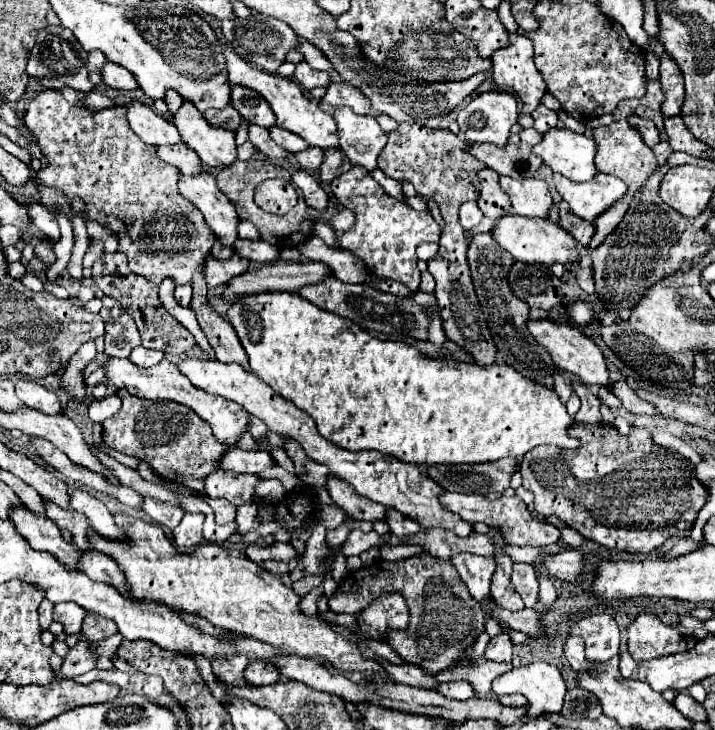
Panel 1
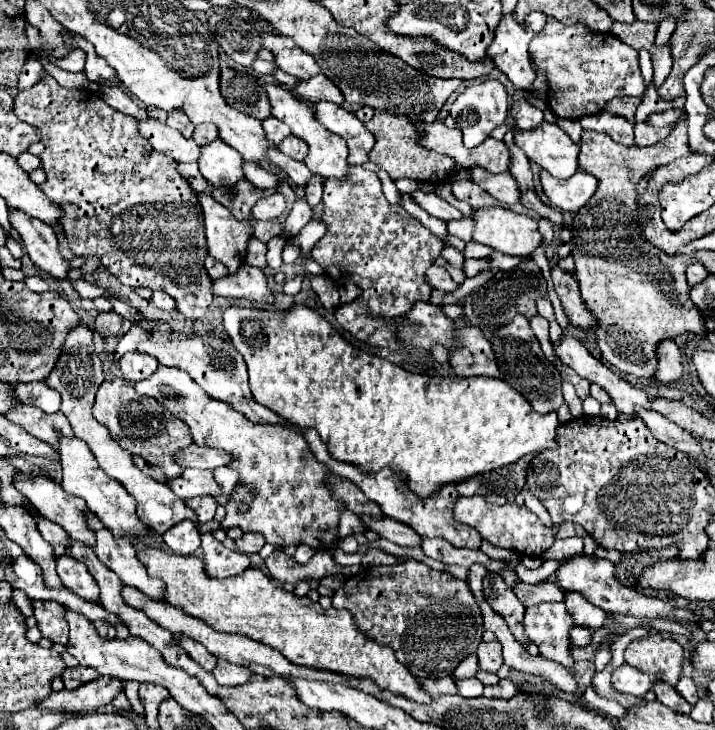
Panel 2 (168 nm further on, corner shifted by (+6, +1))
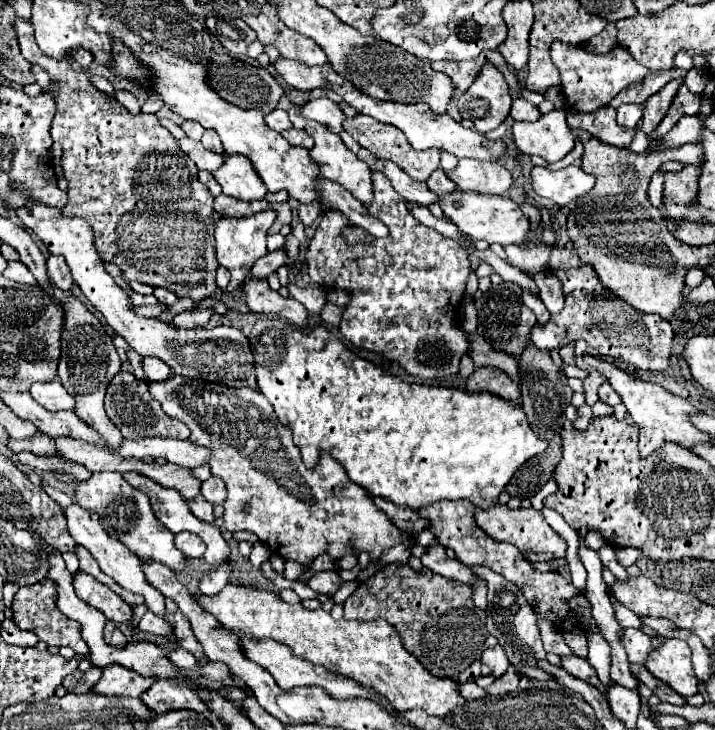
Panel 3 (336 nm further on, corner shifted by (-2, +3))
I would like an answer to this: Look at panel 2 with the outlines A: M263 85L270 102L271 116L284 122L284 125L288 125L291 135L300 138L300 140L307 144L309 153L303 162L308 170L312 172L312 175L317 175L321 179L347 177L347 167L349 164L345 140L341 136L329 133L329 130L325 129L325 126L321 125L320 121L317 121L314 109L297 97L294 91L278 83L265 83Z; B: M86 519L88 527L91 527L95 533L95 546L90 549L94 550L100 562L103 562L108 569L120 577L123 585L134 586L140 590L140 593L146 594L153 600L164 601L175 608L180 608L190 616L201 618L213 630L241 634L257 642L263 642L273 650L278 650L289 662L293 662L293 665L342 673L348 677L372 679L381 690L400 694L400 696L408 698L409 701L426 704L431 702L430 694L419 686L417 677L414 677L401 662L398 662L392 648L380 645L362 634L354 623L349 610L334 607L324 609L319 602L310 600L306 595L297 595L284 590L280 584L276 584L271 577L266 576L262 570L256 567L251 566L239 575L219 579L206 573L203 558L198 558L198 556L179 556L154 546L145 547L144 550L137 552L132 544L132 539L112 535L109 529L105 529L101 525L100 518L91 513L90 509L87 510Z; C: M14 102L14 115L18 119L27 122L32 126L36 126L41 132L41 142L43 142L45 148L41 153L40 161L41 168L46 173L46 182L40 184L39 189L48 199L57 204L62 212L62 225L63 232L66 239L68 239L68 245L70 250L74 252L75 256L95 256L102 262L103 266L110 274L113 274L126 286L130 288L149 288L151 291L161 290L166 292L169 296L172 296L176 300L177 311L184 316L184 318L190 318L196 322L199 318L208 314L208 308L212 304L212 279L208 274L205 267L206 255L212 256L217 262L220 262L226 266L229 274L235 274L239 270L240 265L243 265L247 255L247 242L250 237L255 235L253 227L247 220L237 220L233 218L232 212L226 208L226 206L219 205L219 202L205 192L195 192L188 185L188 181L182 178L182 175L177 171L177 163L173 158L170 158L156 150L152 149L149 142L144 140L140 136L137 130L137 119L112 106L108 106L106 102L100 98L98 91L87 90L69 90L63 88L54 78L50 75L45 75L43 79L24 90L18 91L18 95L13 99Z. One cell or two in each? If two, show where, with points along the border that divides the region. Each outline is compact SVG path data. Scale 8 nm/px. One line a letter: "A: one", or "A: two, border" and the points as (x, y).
A: one
B: two, border (137, 552), (136, 556), (146, 571), (152, 576), (157, 577), (164, 585), (163, 600)
C: two, border (196, 192), (195, 196), (201, 207), (205, 242), (209, 254)

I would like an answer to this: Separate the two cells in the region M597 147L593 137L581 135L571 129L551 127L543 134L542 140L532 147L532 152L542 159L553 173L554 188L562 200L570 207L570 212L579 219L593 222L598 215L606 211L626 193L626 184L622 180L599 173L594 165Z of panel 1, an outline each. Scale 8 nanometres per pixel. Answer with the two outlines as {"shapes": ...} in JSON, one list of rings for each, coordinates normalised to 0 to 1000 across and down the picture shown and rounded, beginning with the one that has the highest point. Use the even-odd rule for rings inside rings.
{"shapes":[[[[771,174],[759,184],[758,192],[754,192],[754,196],[744,201],[744,208],[758,218],[761,226],[789,241],[792,247],[808,251],[825,248],[838,237],[831,226],[834,207],[835,201],[829,188],[821,186],[821,184],[804,182],[804,179],[794,175],[780,177],[780,174]]],[[[778,236],[773,241],[773,256],[797,284],[797,290],[827,304],[849,284],[869,274],[877,260],[870,247],[846,237],[835,237],[825,248],[813,251],[792,247]]]]}

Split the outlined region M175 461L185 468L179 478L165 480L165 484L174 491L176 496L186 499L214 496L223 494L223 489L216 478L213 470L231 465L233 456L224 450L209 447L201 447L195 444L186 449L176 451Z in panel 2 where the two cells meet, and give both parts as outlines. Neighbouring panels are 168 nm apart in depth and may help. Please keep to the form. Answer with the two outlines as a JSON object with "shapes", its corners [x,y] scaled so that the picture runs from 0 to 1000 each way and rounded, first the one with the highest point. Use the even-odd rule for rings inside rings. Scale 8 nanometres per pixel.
{"shapes":[[[[273,608],[260,615],[246,618],[245,632],[256,641],[276,641],[278,644],[301,644],[323,637],[326,625],[313,616],[281,612]]],[[[259,641],[257,648],[250,655],[234,656],[231,663],[257,686],[271,682],[271,679],[305,681],[312,677],[310,666],[302,660],[297,644]]]]}

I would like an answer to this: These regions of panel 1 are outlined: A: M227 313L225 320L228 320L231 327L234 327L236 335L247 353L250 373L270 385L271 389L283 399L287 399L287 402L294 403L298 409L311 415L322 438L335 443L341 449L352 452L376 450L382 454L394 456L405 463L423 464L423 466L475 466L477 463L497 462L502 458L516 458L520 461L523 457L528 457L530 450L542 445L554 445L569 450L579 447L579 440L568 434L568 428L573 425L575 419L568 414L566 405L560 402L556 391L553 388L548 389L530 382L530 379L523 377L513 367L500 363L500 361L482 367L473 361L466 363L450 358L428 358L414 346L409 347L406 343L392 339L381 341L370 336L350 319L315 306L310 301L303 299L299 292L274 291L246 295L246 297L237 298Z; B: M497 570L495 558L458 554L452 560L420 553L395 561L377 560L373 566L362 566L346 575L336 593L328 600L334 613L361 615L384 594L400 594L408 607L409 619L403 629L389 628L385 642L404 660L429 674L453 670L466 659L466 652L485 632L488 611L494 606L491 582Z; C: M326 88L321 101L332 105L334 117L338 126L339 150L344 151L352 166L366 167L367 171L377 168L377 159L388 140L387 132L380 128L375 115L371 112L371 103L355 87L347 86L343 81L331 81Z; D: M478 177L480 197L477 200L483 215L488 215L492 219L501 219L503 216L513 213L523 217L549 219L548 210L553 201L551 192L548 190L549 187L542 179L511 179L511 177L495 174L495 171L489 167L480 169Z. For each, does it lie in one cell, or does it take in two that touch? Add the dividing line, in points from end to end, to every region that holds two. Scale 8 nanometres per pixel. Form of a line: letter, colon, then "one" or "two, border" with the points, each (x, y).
A: one
B: two, border (452, 560), (451, 563), (457, 571), (457, 575), (465, 584), (469, 594), (486, 609)
C: two, border (335, 108), (344, 105), (360, 114), (371, 114)
D: two, border (499, 176), (497, 185), (507, 196), (512, 212)

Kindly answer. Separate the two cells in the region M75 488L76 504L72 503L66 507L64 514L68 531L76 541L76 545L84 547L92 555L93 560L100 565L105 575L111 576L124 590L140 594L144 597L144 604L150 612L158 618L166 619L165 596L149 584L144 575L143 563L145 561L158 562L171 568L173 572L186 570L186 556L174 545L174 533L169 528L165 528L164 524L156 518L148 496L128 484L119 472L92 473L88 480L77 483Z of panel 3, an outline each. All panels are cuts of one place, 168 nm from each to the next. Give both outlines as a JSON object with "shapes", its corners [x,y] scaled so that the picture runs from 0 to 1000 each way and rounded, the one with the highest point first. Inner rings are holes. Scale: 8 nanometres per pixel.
{"shapes":[[[[166,647],[129,648],[123,658],[108,662],[105,668],[106,689],[123,701],[134,703],[151,734],[173,744],[196,768],[221,770],[242,784],[260,781],[260,762],[243,747],[243,730],[218,710],[207,679],[179,663]]],[[[101,689],[90,697],[91,714],[95,719],[98,734],[106,741],[106,747],[117,749],[130,767],[140,774],[140,779],[147,788],[155,789],[162,799],[179,811],[196,814],[201,818],[201,827],[210,838],[215,840],[221,847],[232,848],[231,816],[224,808],[218,808],[208,800],[204,788],[201,788],[200,768],[187,759],[173,744],[162,740],[143,725],[138,707],[134,703],[123,701],[119,696],[113,696],[110,690]]]]}

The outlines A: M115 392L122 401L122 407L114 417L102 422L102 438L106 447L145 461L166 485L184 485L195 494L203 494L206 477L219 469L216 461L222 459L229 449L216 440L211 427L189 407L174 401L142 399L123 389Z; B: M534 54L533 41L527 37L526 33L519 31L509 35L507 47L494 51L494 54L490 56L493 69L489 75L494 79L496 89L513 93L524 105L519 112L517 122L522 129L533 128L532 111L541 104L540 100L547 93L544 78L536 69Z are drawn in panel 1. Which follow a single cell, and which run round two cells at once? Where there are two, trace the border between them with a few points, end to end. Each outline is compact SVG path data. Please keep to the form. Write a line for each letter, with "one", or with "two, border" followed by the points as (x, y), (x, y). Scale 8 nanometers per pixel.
A: one
B: one

